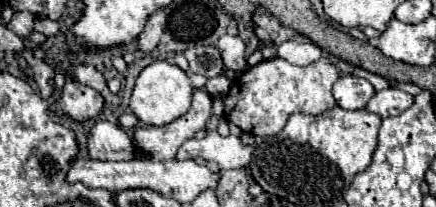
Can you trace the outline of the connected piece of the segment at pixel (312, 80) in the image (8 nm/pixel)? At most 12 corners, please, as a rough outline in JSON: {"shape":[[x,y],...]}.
{"shape":[[327,55],[249,67],[223,101],[243,133],[275,135],[293,113],[337,103]]}

